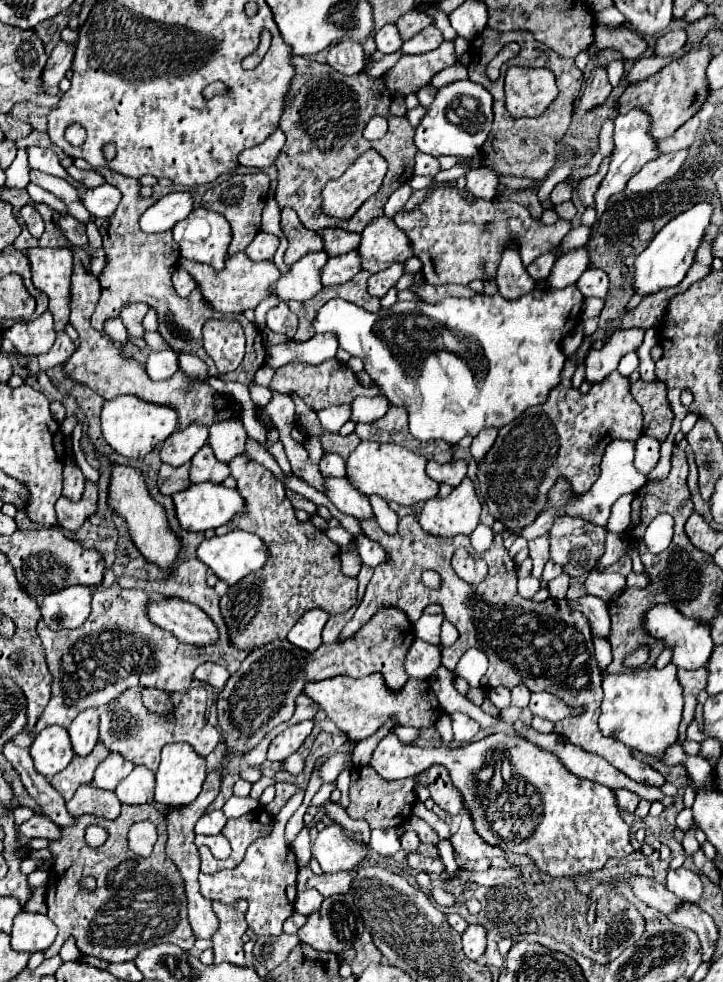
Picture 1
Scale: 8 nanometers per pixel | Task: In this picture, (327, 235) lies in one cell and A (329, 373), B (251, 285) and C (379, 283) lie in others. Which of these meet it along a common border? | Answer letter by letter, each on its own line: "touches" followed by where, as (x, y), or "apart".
A: apart
B: apart
C: apart

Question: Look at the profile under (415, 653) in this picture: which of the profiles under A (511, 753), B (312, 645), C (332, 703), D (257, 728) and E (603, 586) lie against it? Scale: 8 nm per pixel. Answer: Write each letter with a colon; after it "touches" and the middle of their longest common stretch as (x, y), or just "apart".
A: apart
B: apart
C: touches (417, 678)
D: touches (404, 658)
E: apart

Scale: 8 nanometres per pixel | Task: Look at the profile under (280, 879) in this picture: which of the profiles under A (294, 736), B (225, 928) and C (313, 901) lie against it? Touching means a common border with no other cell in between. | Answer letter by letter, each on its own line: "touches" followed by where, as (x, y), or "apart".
A: apart
B: touches (235, 903)
C: touches (294, 901)

